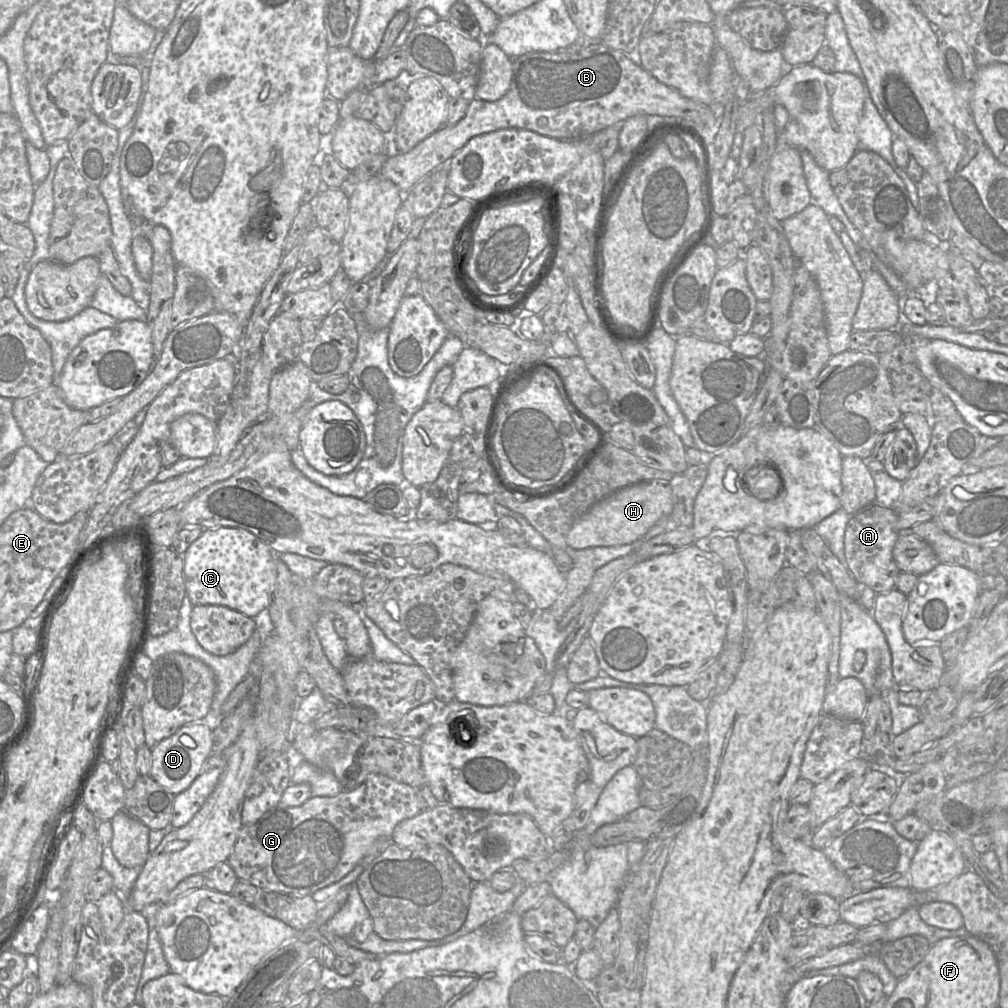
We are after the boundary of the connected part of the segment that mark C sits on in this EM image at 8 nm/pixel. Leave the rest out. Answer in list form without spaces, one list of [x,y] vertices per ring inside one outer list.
[[[242,528],[205,529],[183,554],[186,595],[195,605],[225,606],[255,618],[271,602],[275,554],[261,539]]]

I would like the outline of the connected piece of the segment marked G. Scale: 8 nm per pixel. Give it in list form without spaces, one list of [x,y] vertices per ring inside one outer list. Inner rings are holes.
[[[373,773],[354,790],[343,790],[335,796],[311,797],[298,807],[278,805],[265,812],[255,823],[243,825],[227,863],[238,881],[248,882],[260,890],[296,897],[312,896],[316,891],[340,881],[361,861],[380,853],[391,842],[393,831],[401,821],[438,804],[426,785],[418,789]]]

